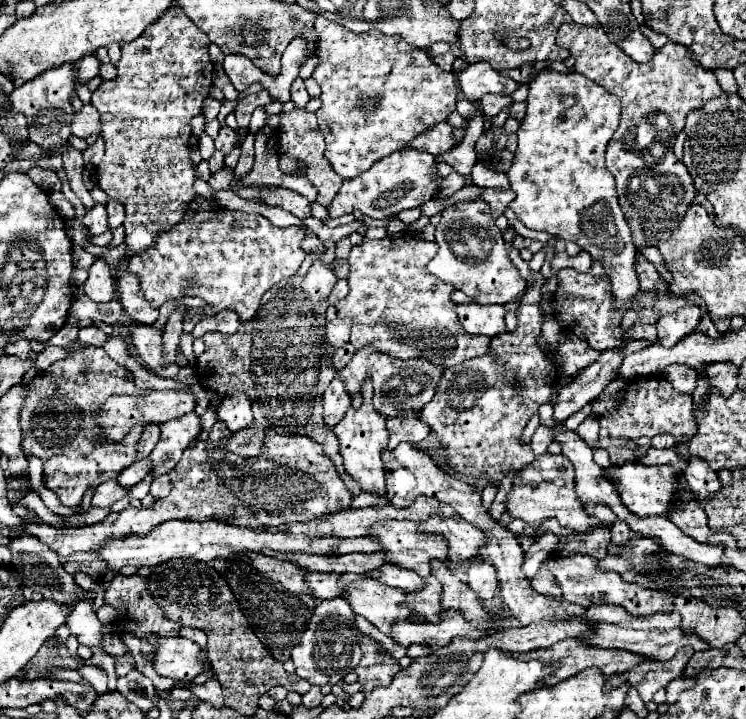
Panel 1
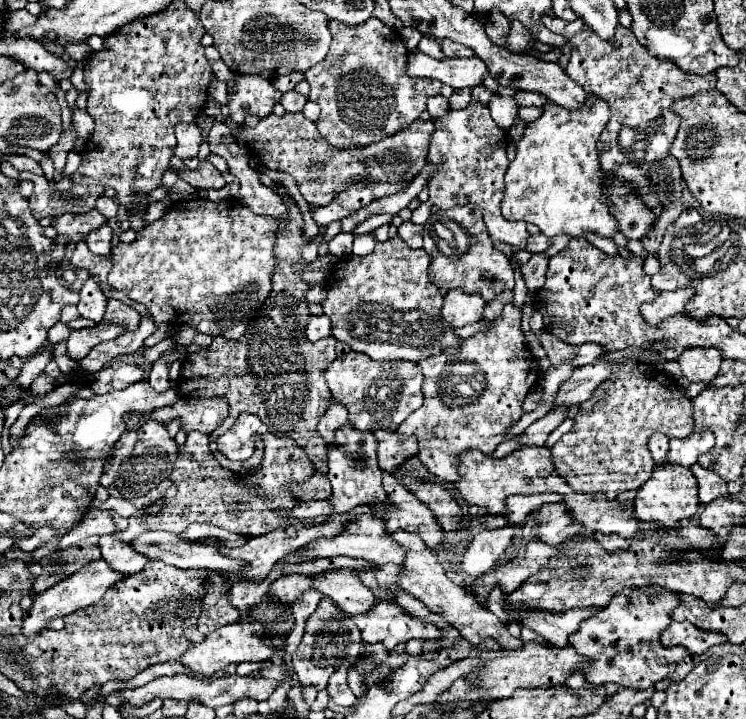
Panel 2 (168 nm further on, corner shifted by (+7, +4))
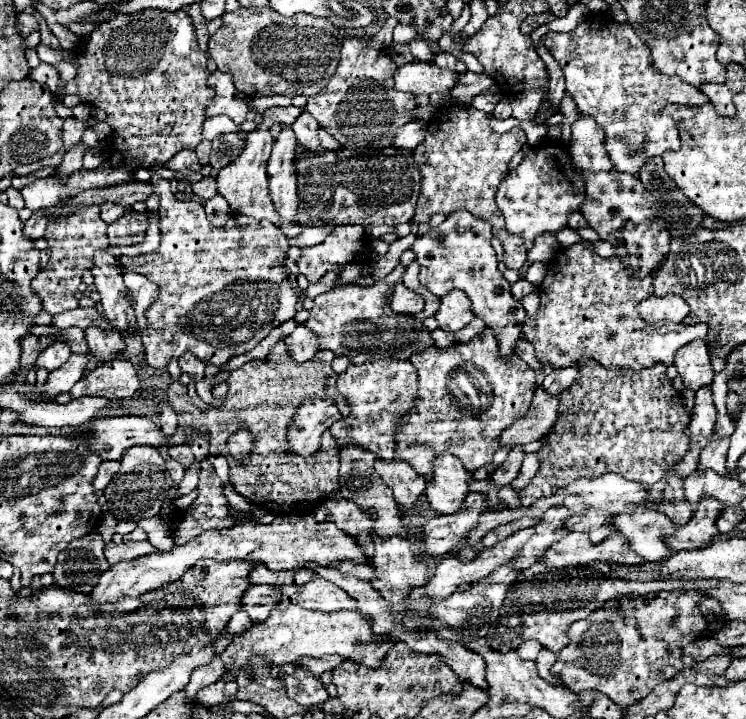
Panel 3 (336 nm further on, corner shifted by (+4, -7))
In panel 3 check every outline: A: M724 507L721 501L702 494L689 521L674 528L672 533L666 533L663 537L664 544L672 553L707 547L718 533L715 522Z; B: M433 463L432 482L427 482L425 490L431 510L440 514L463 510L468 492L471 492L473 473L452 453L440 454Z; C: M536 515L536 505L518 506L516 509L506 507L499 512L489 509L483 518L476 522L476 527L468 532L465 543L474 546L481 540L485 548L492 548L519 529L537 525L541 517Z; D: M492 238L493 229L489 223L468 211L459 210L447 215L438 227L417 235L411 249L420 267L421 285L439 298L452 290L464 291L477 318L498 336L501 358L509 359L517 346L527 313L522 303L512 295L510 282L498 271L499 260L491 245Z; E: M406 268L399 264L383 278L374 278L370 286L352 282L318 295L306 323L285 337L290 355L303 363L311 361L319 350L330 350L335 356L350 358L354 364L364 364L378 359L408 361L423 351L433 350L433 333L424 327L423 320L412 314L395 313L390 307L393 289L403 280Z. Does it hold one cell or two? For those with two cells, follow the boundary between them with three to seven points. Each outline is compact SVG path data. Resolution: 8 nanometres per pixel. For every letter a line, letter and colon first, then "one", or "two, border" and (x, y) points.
A: one
B: one
C: two, border (535, 517), (526, 515), (500, 524), (490, 530), (481, 540)
D: one
E: two, border (304, 324), (316, 335), (319, 349)

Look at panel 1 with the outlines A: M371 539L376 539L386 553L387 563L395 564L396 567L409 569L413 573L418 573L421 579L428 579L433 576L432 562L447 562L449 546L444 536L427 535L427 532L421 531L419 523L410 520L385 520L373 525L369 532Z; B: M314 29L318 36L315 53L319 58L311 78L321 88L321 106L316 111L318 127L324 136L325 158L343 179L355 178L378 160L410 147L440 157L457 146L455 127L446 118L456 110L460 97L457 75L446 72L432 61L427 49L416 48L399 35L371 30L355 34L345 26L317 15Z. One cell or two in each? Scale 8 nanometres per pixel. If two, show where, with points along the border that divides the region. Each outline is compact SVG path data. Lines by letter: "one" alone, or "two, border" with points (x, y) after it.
A: one
B: two, border (444, 121), (439, 121), (426, 131), (423, 131), (409, 146)

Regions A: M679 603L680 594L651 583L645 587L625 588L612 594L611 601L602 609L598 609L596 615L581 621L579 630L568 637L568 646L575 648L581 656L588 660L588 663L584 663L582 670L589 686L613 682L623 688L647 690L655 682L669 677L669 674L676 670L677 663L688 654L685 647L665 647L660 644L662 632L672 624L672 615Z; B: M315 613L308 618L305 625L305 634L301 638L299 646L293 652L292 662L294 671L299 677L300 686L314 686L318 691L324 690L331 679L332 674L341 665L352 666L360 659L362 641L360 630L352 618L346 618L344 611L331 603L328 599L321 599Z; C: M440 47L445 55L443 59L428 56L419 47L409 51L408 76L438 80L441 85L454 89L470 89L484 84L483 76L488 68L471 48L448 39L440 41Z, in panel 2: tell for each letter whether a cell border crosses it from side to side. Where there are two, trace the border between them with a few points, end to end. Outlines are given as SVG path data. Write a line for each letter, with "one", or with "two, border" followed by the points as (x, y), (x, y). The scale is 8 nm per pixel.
A: one
B: one
C: two, border (473, 55), (459, 56), (445, 57)

